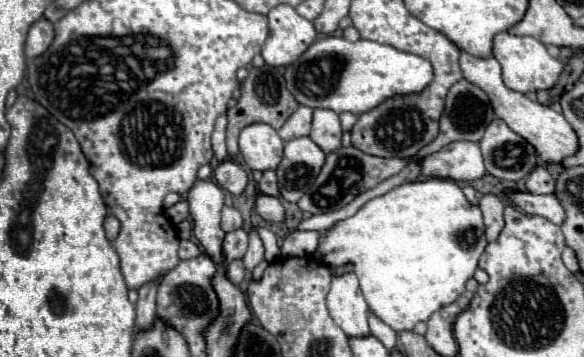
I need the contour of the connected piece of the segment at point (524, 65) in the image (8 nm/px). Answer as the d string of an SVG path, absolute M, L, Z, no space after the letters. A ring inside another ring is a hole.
M499 33L493 39L493 57L499 61L501 69L503 69L503 81L509 89L519 91L519 93L533 93L533 91L543 91L543 89L551 89L561 71L565 69L565 63L559 59L553 59L545 45L541 41L537 41L535 37L517 37L511 33Z

